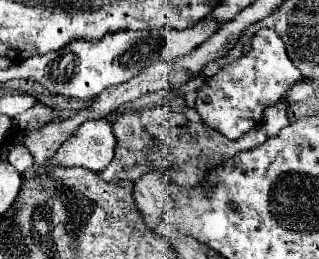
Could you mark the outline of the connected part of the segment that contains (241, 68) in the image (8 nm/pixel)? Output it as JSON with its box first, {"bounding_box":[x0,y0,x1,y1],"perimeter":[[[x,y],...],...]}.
{"bounding_box":[191,29,303,139],"perimeter":[[[261,29],[253,37],[253,49],[239,61],[225,65],[207,81],[207,85],[197,89],[191,105],[201,115],[203,123],[207,123],[211,129],[223,133],[229,139],[239,139],[249,129],[253,129],[261,121],[263,111],[269,105],[275,105],[285,89],[299,79],[303,77],[287,57],[279,35],[273,29]]]}

